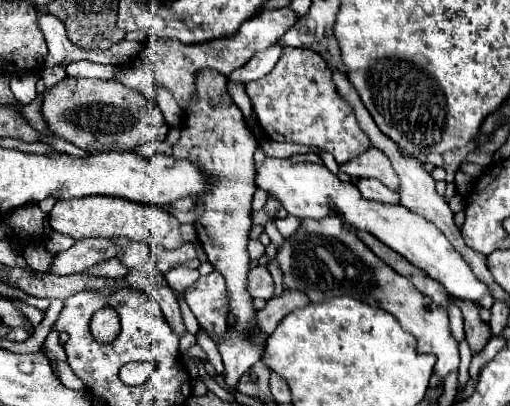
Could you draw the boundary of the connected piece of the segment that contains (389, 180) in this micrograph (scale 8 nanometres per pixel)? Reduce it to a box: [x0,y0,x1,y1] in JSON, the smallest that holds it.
[340,145,398,191]

